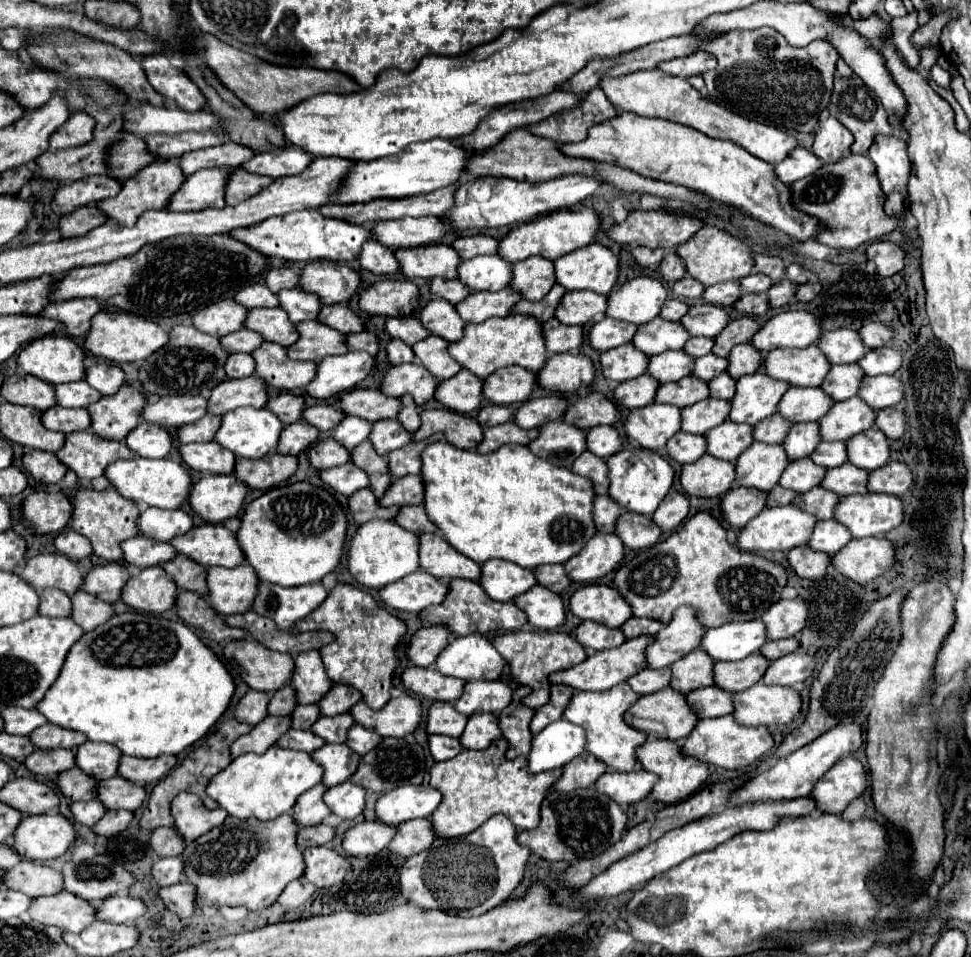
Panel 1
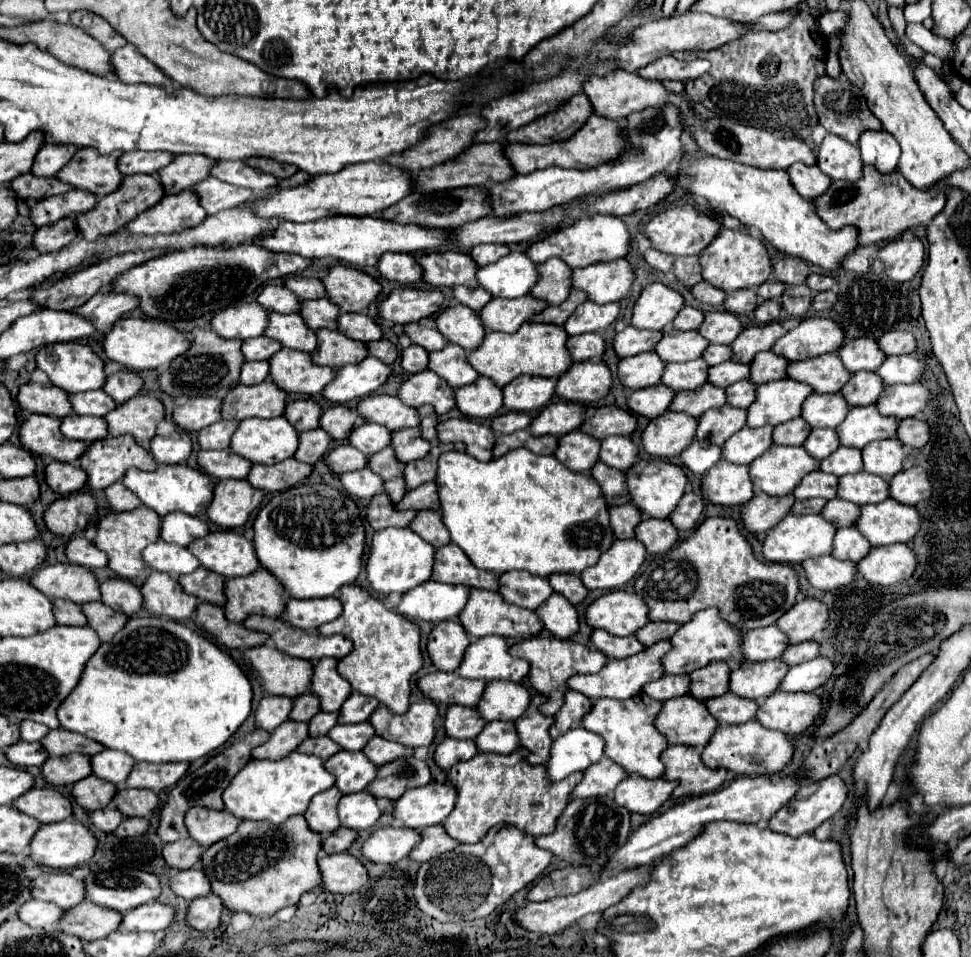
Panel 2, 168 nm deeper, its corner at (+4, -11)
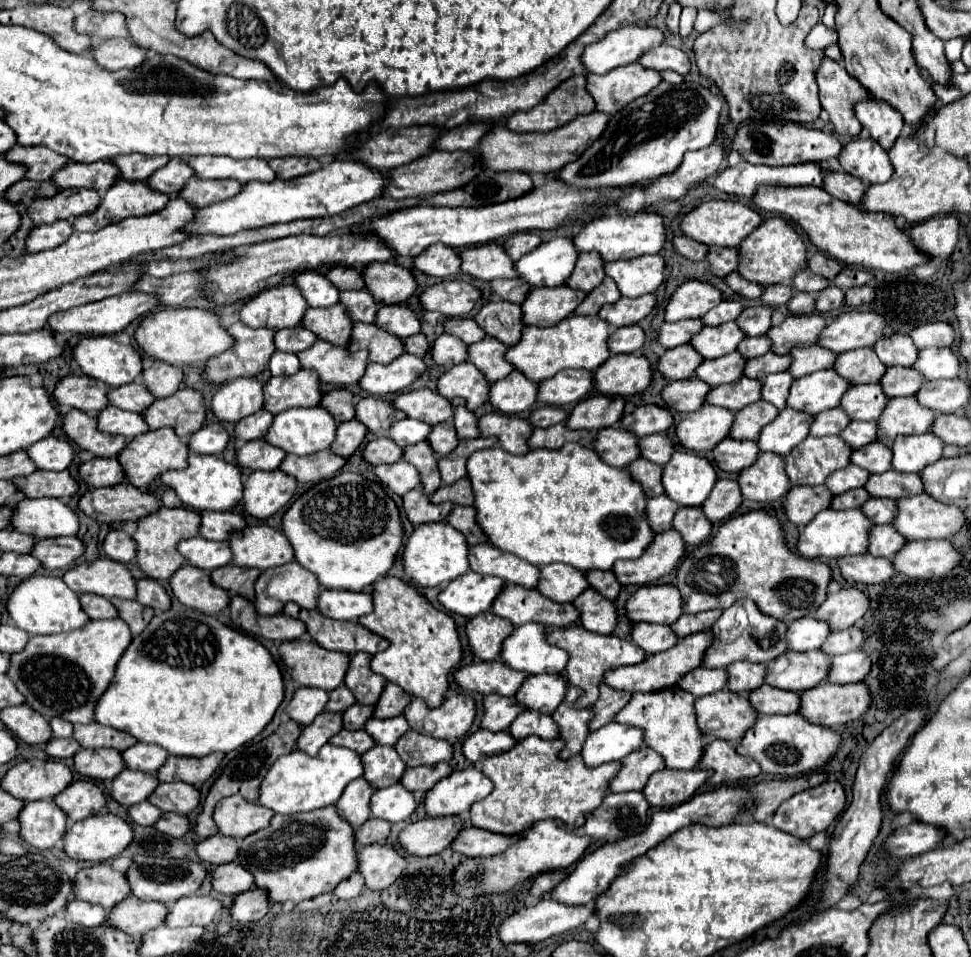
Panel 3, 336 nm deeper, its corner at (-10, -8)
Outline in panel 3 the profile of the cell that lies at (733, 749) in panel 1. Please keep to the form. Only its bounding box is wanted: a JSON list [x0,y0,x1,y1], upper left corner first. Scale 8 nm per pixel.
[737,715,841,777]

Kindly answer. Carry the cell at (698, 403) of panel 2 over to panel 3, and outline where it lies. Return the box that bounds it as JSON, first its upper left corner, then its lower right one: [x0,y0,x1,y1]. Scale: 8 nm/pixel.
[707,377,763,405]

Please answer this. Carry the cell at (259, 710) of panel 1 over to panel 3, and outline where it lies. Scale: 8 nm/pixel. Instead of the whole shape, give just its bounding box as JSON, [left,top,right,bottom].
[287,687,329,725]

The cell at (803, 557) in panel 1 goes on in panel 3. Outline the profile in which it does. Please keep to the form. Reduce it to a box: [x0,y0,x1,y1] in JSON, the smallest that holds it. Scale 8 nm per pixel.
[839,553,897,583]

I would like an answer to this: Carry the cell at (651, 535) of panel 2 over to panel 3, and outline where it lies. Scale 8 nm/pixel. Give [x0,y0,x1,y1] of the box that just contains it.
[673,507,713,547]

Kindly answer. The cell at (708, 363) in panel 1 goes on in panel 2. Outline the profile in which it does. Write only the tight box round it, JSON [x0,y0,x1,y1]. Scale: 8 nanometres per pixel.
[707,362,749,388]

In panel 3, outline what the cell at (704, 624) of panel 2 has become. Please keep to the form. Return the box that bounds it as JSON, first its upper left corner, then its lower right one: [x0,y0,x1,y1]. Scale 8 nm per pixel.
[705,599,789,667]

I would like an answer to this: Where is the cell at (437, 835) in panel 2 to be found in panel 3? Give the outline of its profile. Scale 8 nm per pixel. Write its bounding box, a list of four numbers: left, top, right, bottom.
[451,827,519,857]

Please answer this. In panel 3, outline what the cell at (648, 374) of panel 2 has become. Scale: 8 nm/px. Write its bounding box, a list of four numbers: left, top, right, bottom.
[657,343,703,381]

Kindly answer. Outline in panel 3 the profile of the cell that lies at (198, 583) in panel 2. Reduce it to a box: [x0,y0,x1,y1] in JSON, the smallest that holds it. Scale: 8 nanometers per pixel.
[211,565,261,599]

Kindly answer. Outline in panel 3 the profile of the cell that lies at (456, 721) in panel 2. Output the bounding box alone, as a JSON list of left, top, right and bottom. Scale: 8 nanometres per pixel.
[483,693,525,731]

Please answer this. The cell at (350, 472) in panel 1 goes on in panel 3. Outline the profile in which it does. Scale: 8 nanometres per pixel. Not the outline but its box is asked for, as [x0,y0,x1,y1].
[375,459,421,495]

